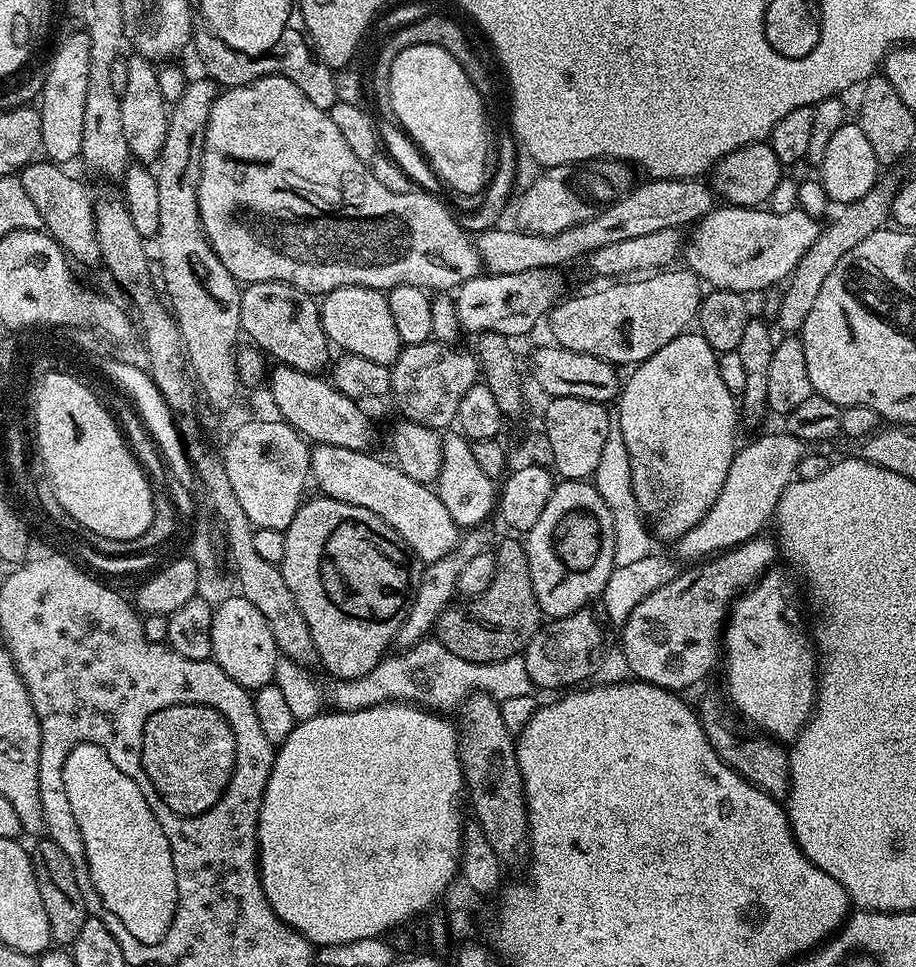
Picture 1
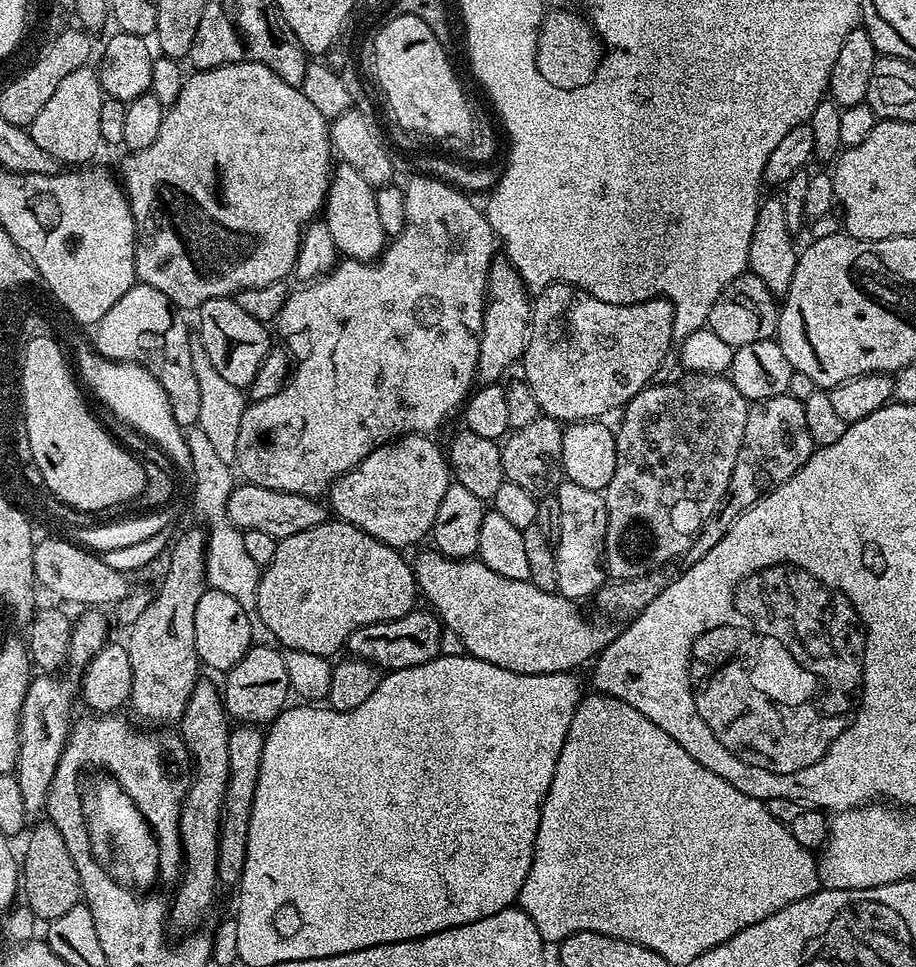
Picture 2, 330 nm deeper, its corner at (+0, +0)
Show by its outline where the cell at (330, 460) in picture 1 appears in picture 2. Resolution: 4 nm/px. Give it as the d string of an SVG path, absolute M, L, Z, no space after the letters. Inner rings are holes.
M429 550L421 554L417 560L414 560L414 571L416 573L416 586L421 597L424 596L429 600L431 607L439 617L441 625L447 631L458 634L458 638L462 638L462 646L467 655L478 658L482 662L490 662L494 666L502 666L502 670L514 670L518 674L554 674L555 672L572 672L580 670L584 663L595 661L596 657L606 646L610 646L610 642L618 631L617 625L612 622L604 622L606 624L591 624L590 621L584 620L584 616L580 613L581 605L574 600L567 600L565 596L561 596L559 591L547 592L544 588L534 586L531 580L511 580L510 578L502 578L502 574L494 574L494 570L490 570L490 566L486 566L478 558L469 558L467 560L450 560L446 556L441 556L435 550Z

